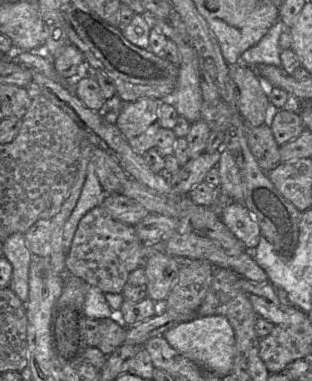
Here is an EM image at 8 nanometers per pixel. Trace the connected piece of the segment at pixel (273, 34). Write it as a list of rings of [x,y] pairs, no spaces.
[[[280,18],[269,28],[267,33],[255,45],[247,49],[240,57],[239,62],[249,66],[258,66],[262,64],[269,64],[275,66],[282,66],[281,62],[281,48],[279,45],[279,38],[284,30],[289,30],[285,27]]]

